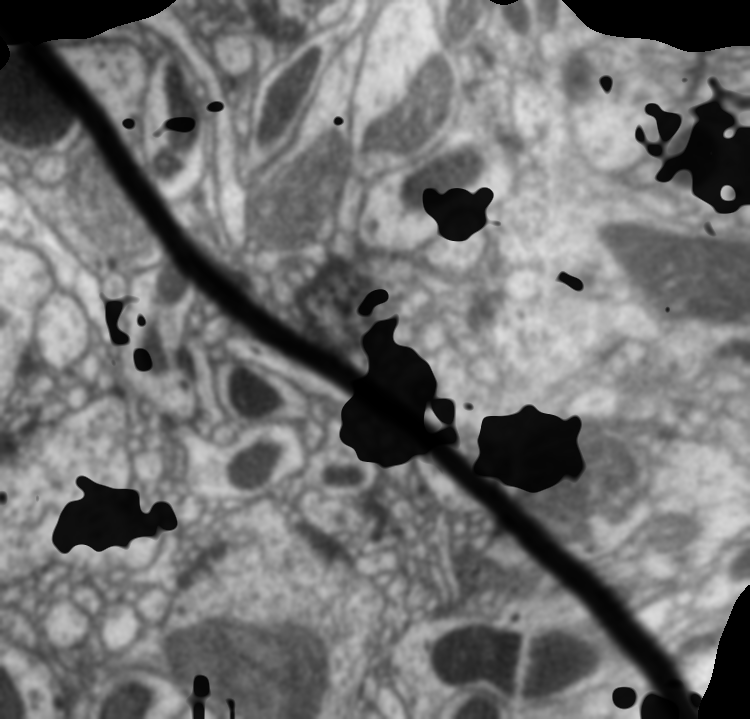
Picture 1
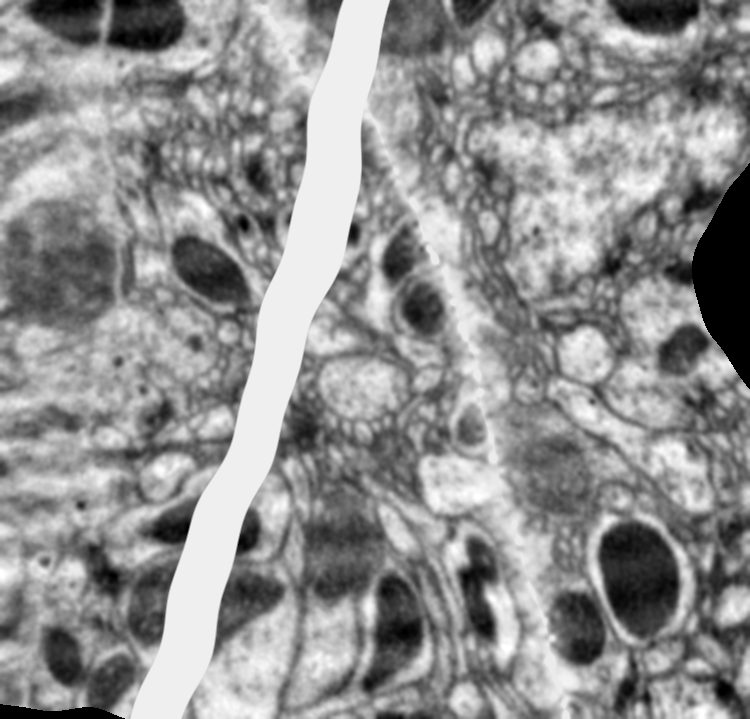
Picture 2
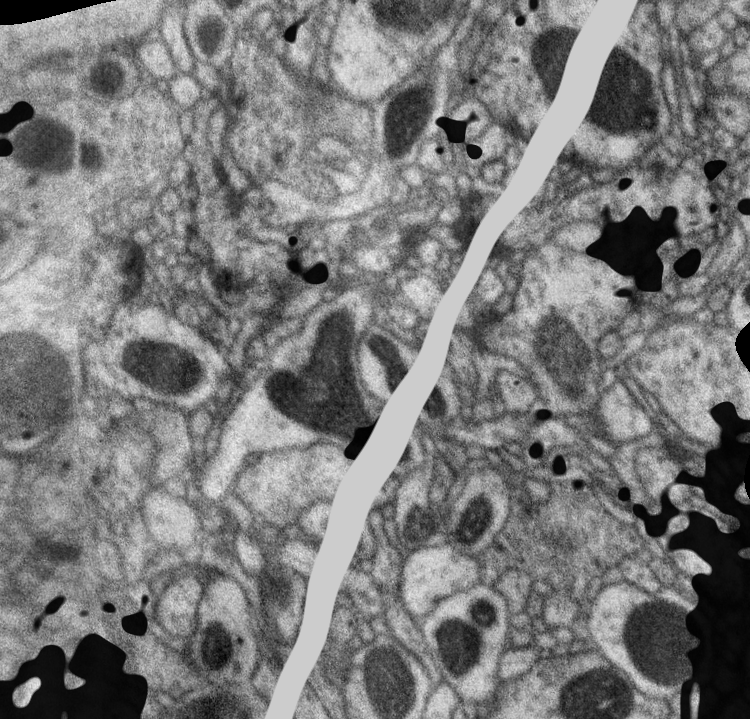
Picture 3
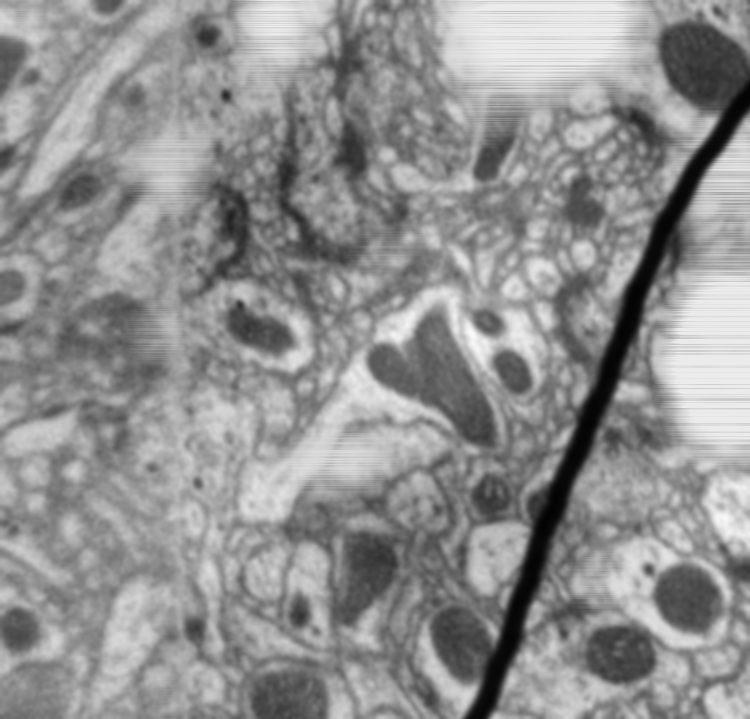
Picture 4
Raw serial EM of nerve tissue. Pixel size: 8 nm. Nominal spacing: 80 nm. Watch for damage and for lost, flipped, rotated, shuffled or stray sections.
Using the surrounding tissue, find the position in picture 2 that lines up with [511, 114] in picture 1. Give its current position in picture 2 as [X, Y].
[85, 577]

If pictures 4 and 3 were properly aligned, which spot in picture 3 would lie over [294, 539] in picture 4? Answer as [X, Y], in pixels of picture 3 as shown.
[201, 571]

